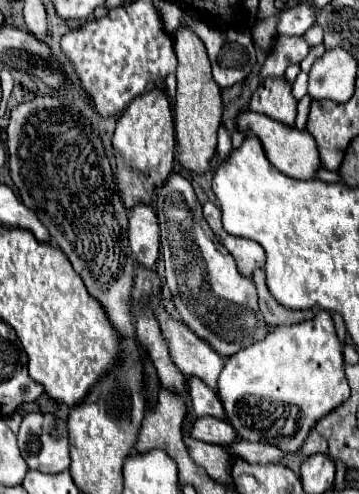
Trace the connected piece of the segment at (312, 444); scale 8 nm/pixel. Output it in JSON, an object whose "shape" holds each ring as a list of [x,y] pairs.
{"shape":[[[311,429],[305,443],[303,443],[303,447],[299,449],[299,455],[303,459],[307,459],[307,457],[311,457],[315,453],[327,453],[327,441],[315,429]]]}

